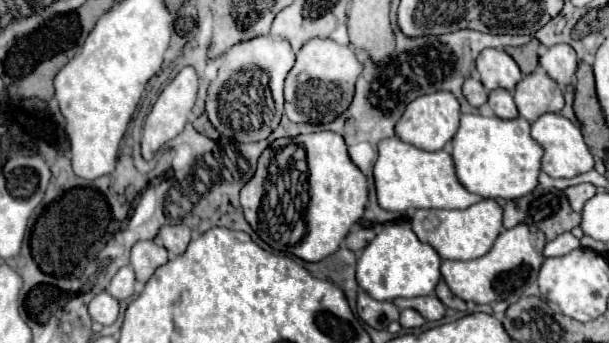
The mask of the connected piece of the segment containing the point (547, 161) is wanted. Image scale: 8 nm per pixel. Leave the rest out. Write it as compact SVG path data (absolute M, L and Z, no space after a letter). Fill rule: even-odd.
M543 114L531 124L531 138L545 150L541 158L541 172L549 174L551 178L573 178L577 174L593 170L593 156L581 136L579 126L571 120L563 118L561 114Z

